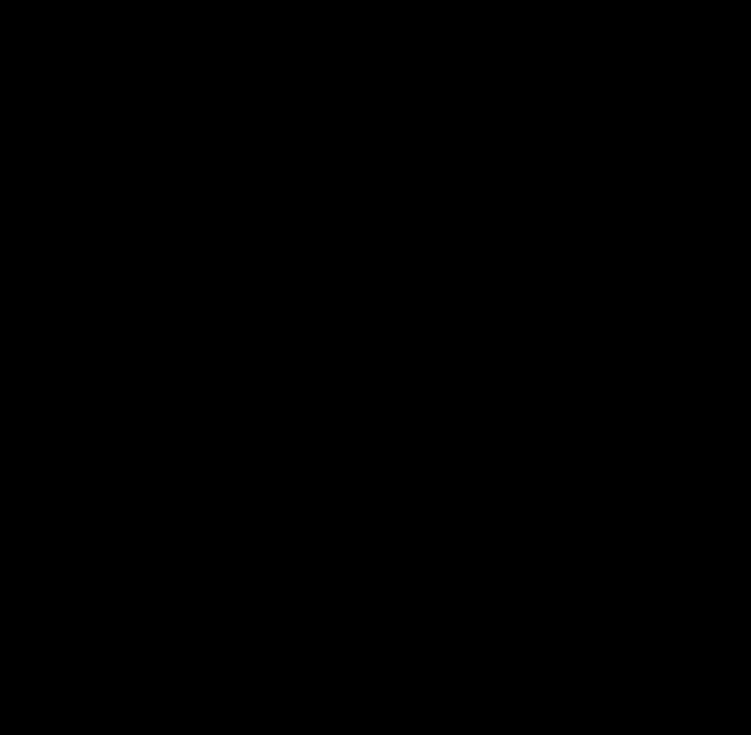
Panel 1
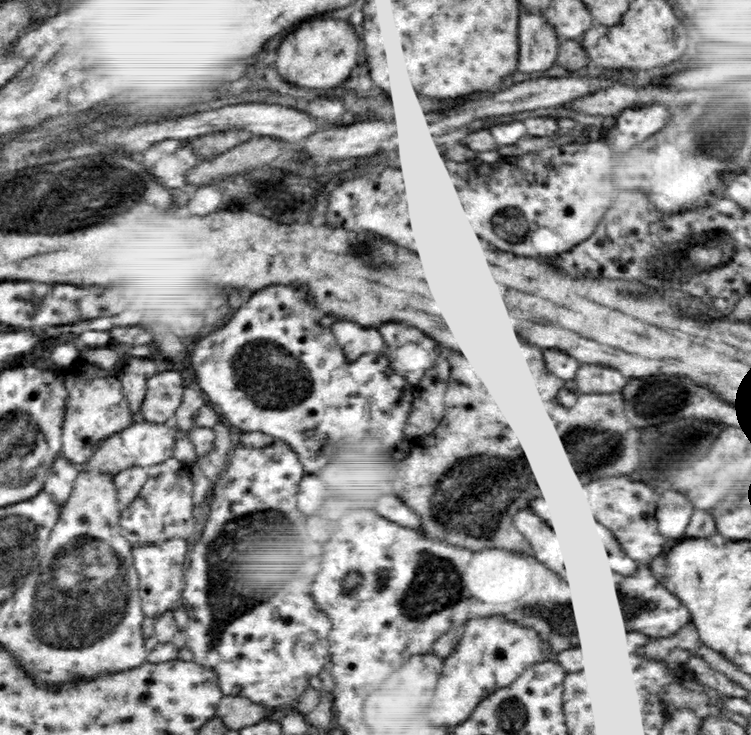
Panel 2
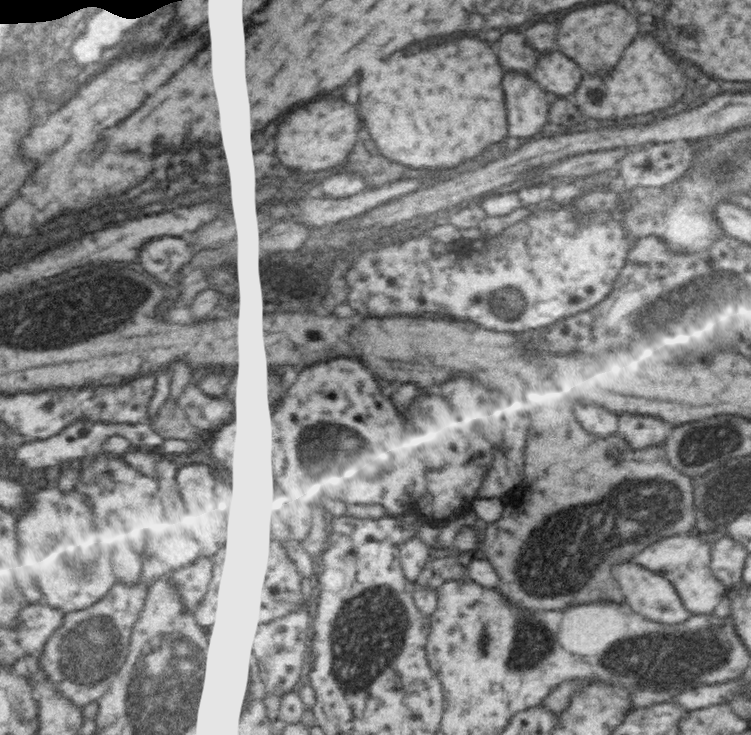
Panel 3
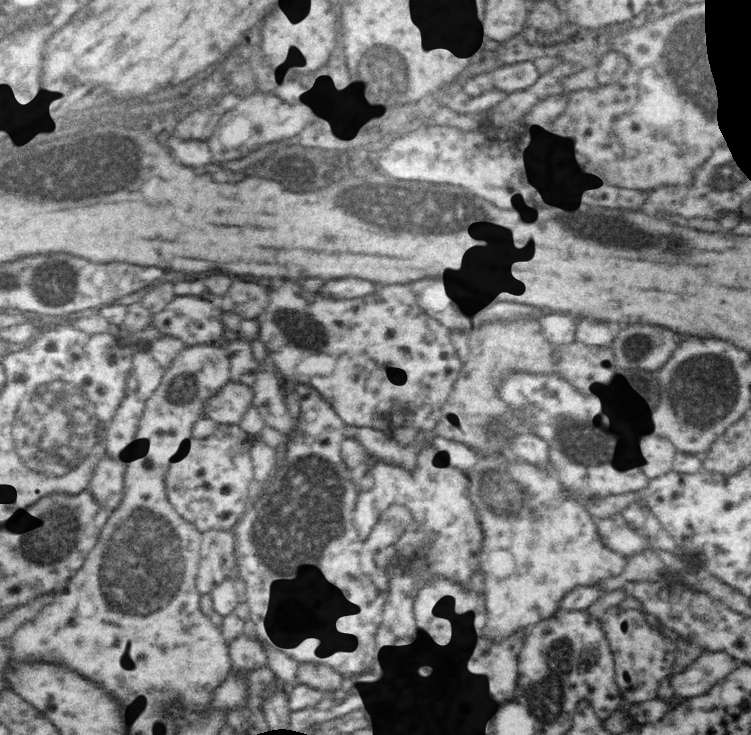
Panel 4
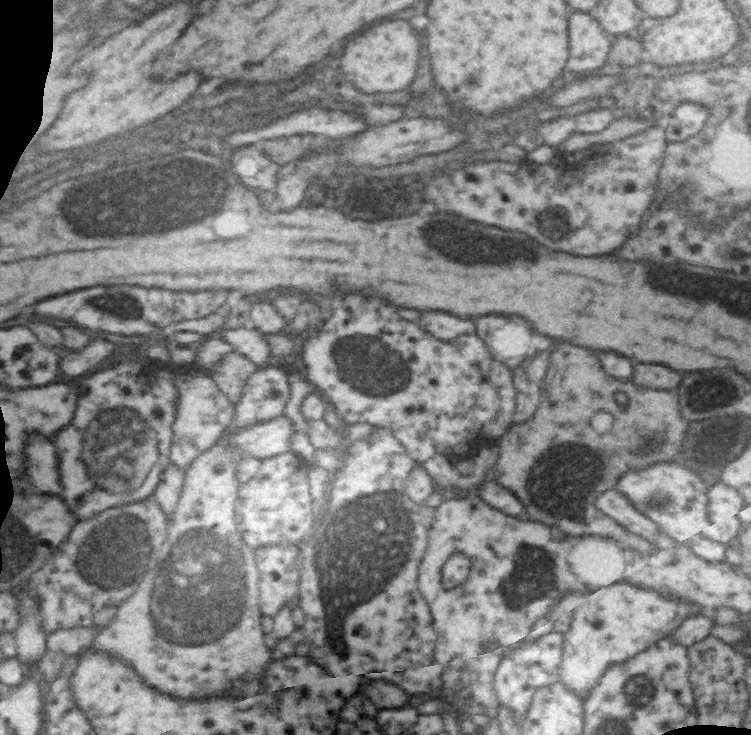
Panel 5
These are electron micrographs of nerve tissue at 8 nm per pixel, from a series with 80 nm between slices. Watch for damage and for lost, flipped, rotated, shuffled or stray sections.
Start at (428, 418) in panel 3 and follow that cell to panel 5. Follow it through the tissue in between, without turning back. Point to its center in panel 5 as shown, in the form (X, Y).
(443, 325)

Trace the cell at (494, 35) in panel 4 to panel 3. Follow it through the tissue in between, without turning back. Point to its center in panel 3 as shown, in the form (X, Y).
(528, 107)

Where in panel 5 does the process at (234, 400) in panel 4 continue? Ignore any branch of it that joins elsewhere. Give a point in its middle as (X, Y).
(273, 438)

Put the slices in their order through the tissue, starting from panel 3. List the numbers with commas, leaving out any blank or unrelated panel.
3, 2, 5, 4

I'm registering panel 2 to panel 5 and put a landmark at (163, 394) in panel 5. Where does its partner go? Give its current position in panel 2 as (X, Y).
(63, 391)

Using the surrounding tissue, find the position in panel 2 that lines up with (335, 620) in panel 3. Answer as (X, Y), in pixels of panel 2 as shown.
(219, 545)

